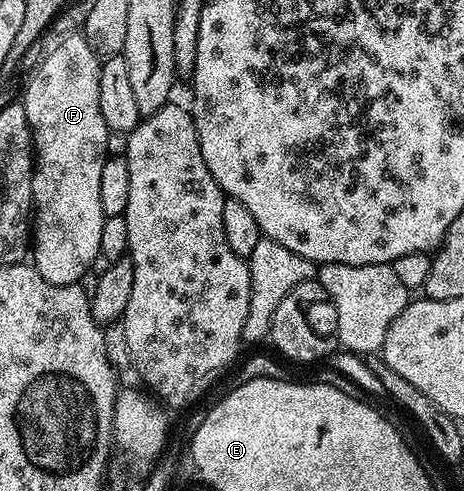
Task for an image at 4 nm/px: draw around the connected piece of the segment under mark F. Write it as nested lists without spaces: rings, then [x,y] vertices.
[[[83,34],[68,35],[44,60],[32,75],[22,102],[28,128],[32,131],[34,166],[32,169],[32,209],[34,222],[30,235],[34,242],[30,247],[30,259],[37,273],[50,285],[80,283],[92,262],[101,258],[100,244],[105,221],[102,209],[100,180],[102,165],[109,158],[106,149],[108,126],[102,121],[102,105],[98,105],[98,81],[101,56],[88,44]]]

